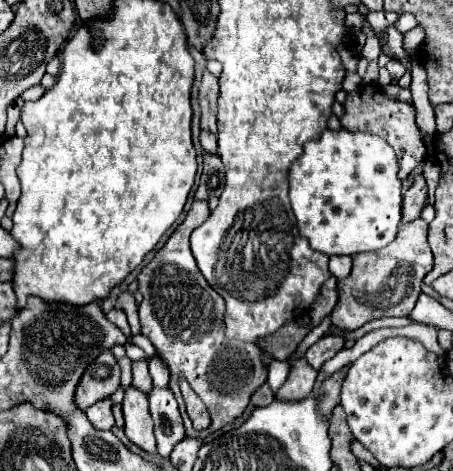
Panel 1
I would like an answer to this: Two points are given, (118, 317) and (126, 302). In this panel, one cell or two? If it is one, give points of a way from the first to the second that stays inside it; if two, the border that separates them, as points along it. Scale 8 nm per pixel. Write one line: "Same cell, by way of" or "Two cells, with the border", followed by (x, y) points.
Two cells, with the border (116, 307), (117, 309), (123, 310), (126, 313), (131, 328), (131, 335)

